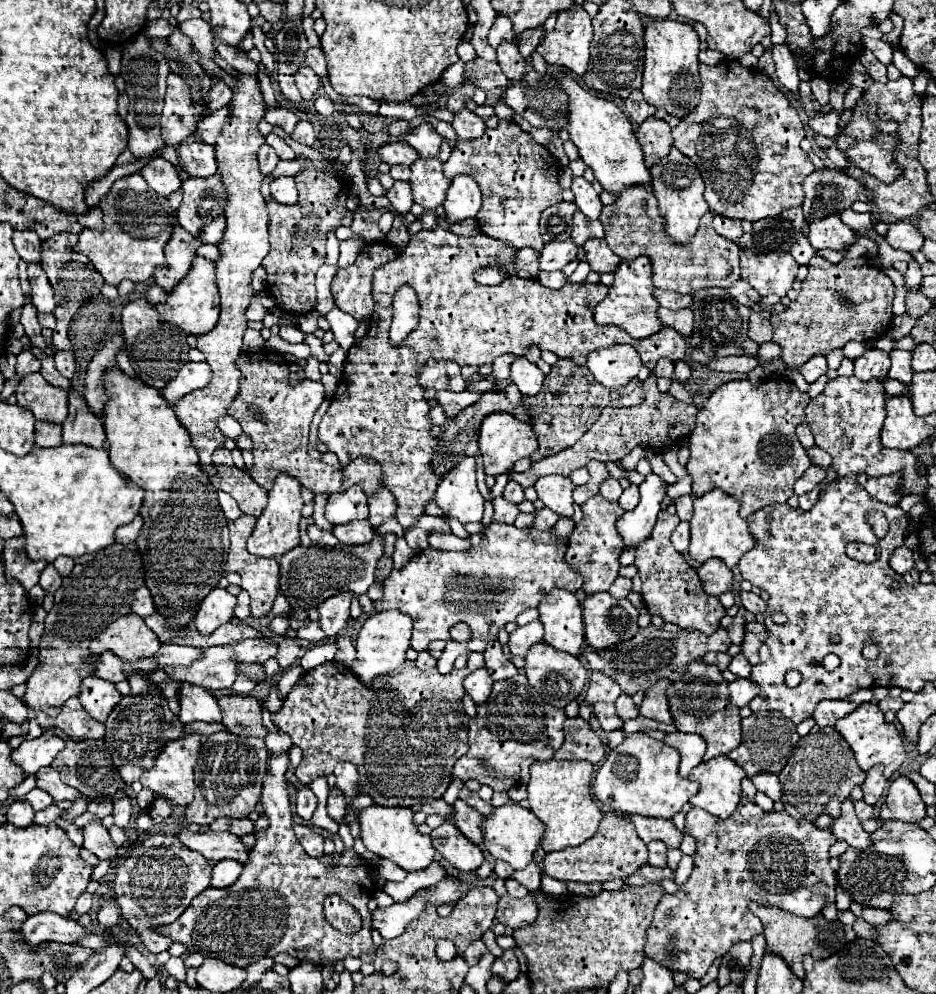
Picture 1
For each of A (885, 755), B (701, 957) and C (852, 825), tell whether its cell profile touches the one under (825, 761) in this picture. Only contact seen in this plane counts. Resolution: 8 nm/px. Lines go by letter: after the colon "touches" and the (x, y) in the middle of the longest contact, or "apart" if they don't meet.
A: touches (849, 747)
B: touches (796, 818)
C: touches (840, 806)

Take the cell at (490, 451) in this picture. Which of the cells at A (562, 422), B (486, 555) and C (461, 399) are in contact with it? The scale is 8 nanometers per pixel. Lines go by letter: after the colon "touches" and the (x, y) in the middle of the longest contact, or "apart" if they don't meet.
A: touches (536, 437)
B: apart
C: apart

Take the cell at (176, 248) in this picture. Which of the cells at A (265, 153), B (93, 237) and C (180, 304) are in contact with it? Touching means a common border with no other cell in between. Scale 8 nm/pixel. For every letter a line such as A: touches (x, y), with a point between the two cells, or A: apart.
A: apart
B: touches (164, 251)
C: touches (185, 275)

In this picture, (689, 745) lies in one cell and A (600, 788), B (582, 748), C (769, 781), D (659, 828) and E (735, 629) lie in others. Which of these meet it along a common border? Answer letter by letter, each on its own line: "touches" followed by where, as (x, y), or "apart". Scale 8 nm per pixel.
A: touches (678, 758)
B: apart
C: apart
D: apart
E: apart

